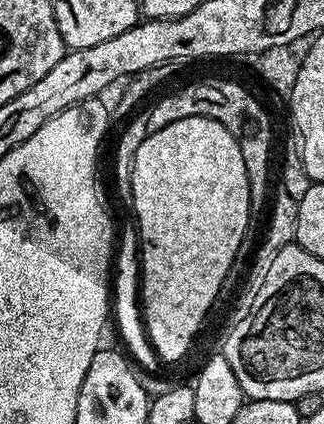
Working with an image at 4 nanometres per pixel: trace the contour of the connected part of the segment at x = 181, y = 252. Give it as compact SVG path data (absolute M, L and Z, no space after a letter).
M189 117L180 119L176 123L168 123L168 127L160 127L160 131L147 133L144 143L140 143L140 151L134 156L134 166L130 176L129 196L134 196L134 213L138 216L136 224L137 236L140 238L140 306L144 318L146 336L149 338L150 347L157 353L159 362L178 361L190 349L206 312L218 301L218 292L232 267L232 259L244 239L244 235L251 228L250 215L250 184L244 167L244 155L240 155L240 147L236 139L216 119L207 117Z

